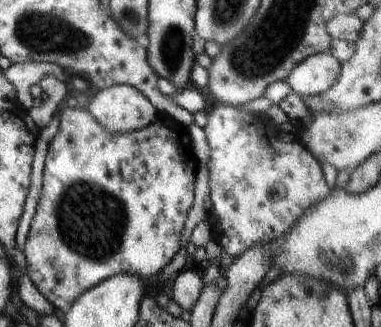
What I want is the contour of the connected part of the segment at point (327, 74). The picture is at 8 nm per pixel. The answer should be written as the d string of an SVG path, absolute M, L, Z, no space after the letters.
M330 52L316 53L299 63L286 78L286 83L300 97L321 95L338 81L342 64Z

